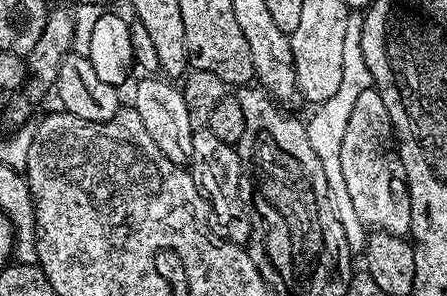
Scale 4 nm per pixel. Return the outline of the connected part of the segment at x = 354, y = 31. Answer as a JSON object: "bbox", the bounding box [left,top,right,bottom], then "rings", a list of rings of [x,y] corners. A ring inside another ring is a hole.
{"bbox":[305,19,372,251],"rings":[[[351,19],[344,35],[344,75],[340,75],[340,87],[336,95],[317,106],[310,121],[308,117],[305,122],[308,143],[312,143],[312,151],[316,151],[316,156],[324,167],[324,179],[328,183],[328,199],[332,203],[332,211],[336,211],[336,219],[340,219],[340,227],[344,227],[346,244],[354,251],[365,250],[368,233],[352,208],[352,199],[349,198],[348,187],[344,183],[344,171],[340,171],[340,143],[344,143],[344,131],[348,127],[348,115],[352,115],[352,103],[356,103],[356,95],[360,95],[360,91],[371,88],[372,85],[368,67],[362,61],[361,38],[361,20]]]}

